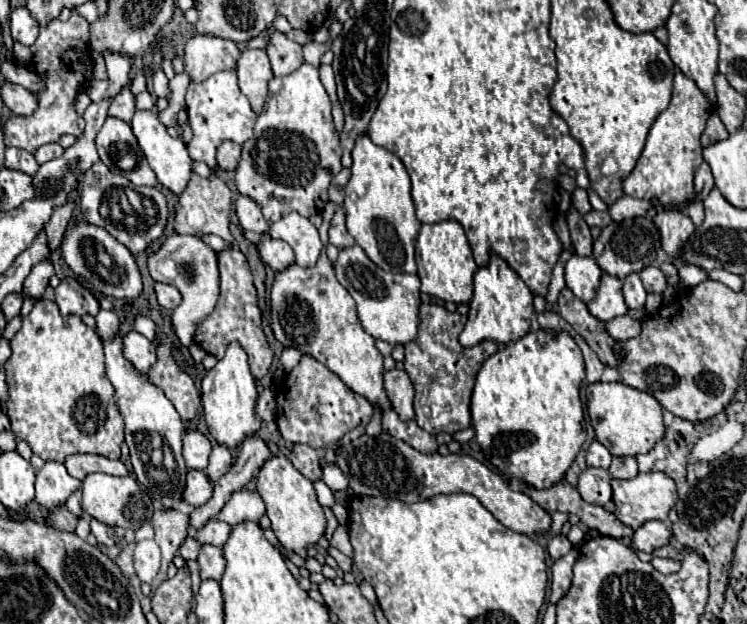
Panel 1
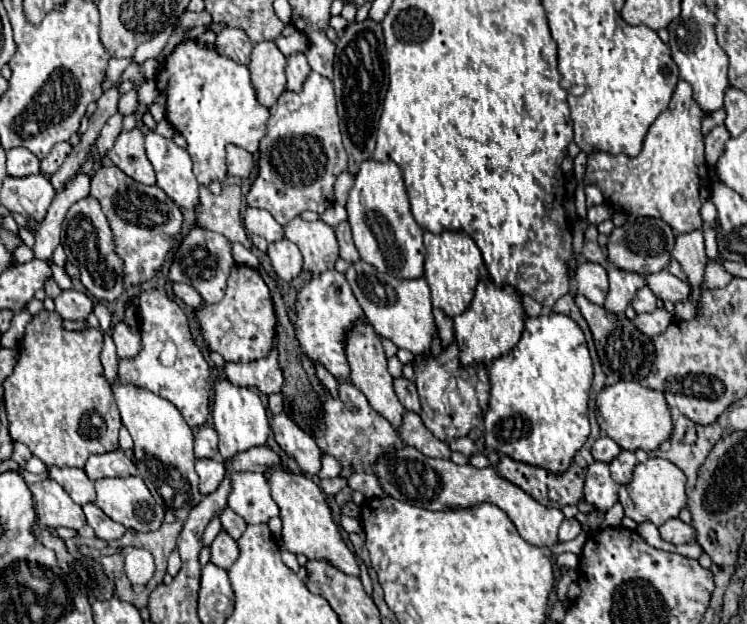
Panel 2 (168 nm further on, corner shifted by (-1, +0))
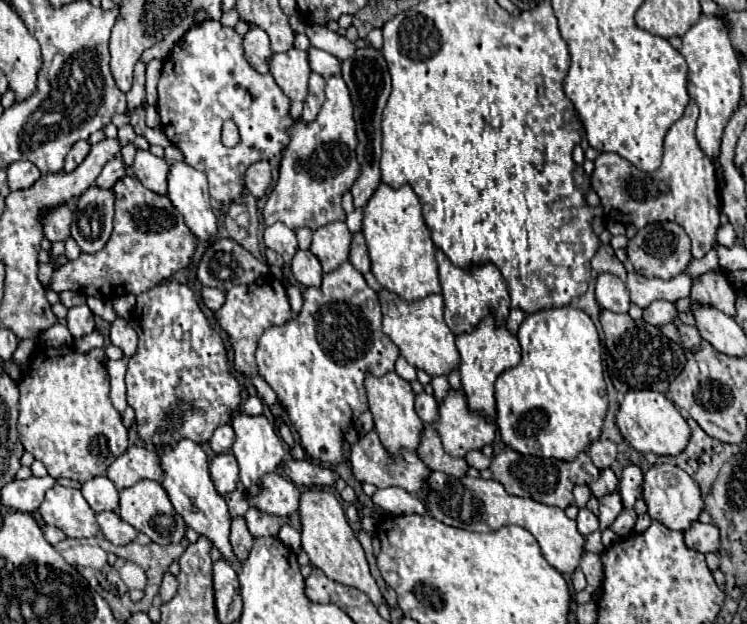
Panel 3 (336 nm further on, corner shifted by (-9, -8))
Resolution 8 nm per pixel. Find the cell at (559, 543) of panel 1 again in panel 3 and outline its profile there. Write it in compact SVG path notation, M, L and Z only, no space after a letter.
M587 508L579 510L579 516L577 516L577 530L579 530L581 536L587 536L587 534L599 530L599 520L597 520L597 516L593 516Z

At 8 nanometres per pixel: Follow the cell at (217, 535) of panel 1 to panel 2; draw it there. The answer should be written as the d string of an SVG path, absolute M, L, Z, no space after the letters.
M225 508L221 512L221 524L223 524L223 530L227 530L235 540L239 540L239 536L245 532L247 524L245 520L241 520L241 516L237 516L231 508Z

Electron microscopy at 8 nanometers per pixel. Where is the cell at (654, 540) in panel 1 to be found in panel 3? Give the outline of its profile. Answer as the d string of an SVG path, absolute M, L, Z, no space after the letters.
M693 522L689 526L689 530L683 532L685 534L685 544L691 550L697 552L717 552L717 544L719 544L719 532L713 524L701 524L701 522Z

